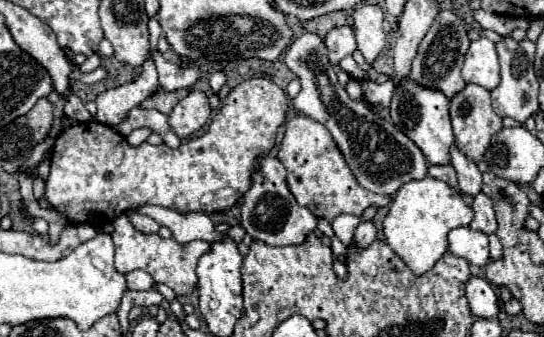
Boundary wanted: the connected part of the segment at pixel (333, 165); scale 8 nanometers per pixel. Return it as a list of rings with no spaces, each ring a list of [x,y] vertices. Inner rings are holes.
[[[303,114],[287,122],[287,130],[283,134],[281,148],[279,148],[279,160],[287,168],[289,190],[297,198],[299,206],[305,206],[317,218],[323,218],[327,222],[333,222],[333,218],[339,214],[361,216],[363,210],[369,206],[383,208],[391,202],[389,196],[381,196],[361,188],[355,182],[355,176],[351,174],[341,150],[335,146],[329,130],[323,124]]]

